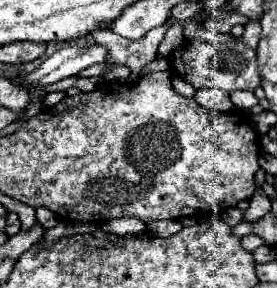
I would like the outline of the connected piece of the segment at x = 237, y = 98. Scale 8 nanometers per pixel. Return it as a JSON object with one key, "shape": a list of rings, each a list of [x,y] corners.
{"shape":[[[230,92],[230,98],[236,108],[252,108],[258,104],[258,98],[254,92]]]}

